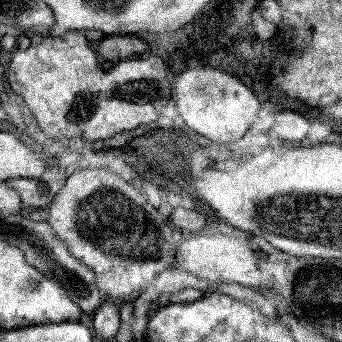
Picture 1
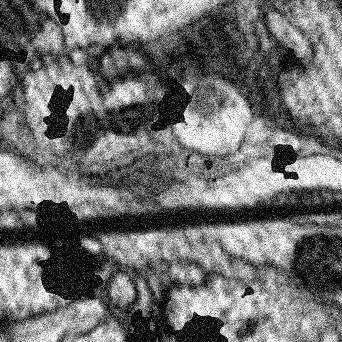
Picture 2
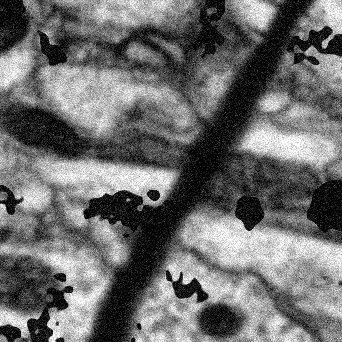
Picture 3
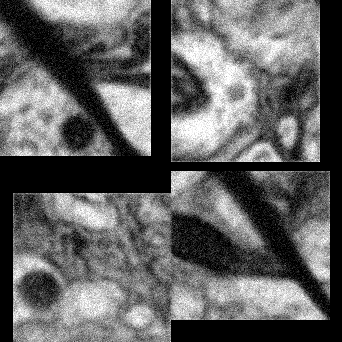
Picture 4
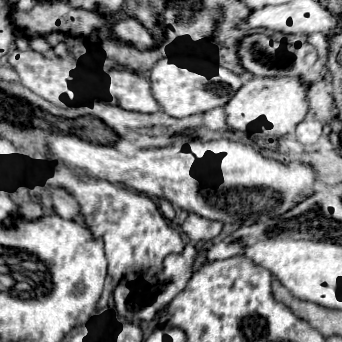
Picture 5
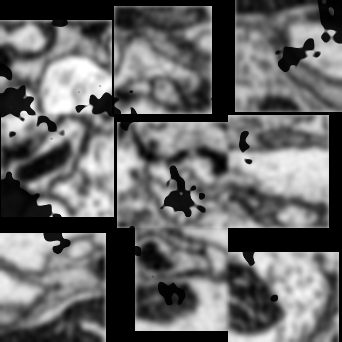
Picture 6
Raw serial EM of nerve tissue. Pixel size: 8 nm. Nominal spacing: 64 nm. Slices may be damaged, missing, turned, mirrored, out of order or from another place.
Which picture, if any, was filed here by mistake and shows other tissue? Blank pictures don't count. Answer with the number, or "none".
none

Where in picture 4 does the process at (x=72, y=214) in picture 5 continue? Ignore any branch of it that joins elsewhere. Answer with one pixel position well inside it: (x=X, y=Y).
(x=204, y=9)

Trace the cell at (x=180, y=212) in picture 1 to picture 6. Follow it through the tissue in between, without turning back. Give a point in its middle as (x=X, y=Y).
(x=293, y=215)

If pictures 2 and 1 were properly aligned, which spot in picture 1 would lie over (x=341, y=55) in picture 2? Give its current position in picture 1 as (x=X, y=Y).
(x=340, y=38)

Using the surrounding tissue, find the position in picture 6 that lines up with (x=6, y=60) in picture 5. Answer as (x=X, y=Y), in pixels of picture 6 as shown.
(x=143, y=193)

